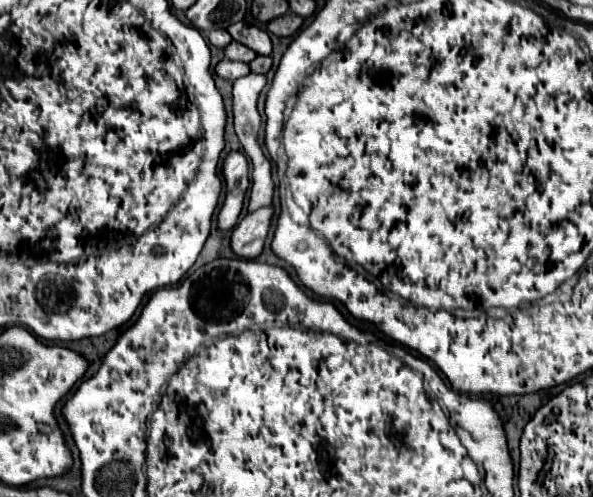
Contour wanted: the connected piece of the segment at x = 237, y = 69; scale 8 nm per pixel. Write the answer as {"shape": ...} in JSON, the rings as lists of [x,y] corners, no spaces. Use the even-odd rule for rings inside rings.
{"shape":[[[225,58],[215,66],[215,74],[225,80],[237,80],[237,78],[249,74],[249,66],[245,62],[233,62],[233,60]]]}

